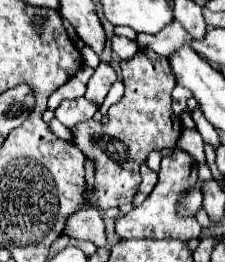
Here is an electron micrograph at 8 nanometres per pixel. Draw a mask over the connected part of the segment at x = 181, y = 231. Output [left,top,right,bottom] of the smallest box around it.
[116,150,202,242]

